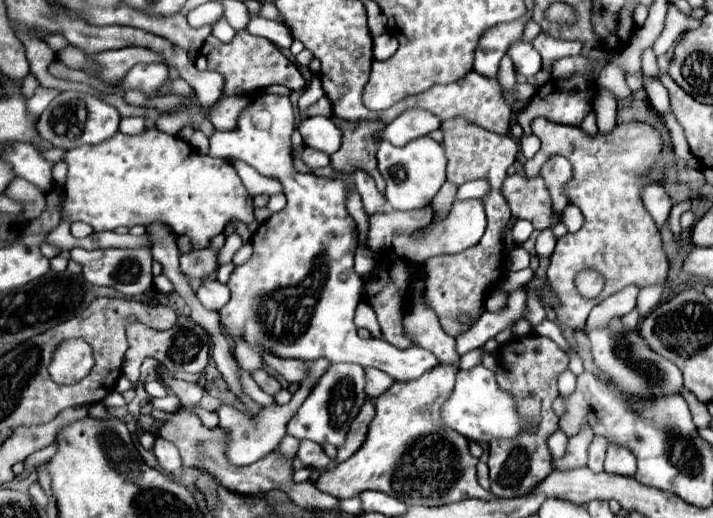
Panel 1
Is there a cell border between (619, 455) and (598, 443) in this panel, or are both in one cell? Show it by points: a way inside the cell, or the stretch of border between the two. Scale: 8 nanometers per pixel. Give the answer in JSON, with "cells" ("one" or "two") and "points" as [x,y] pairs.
{"cells":"two","points":[[604,471],[604,463],[606,460],[607,450],[610,446],[610,443]]}

